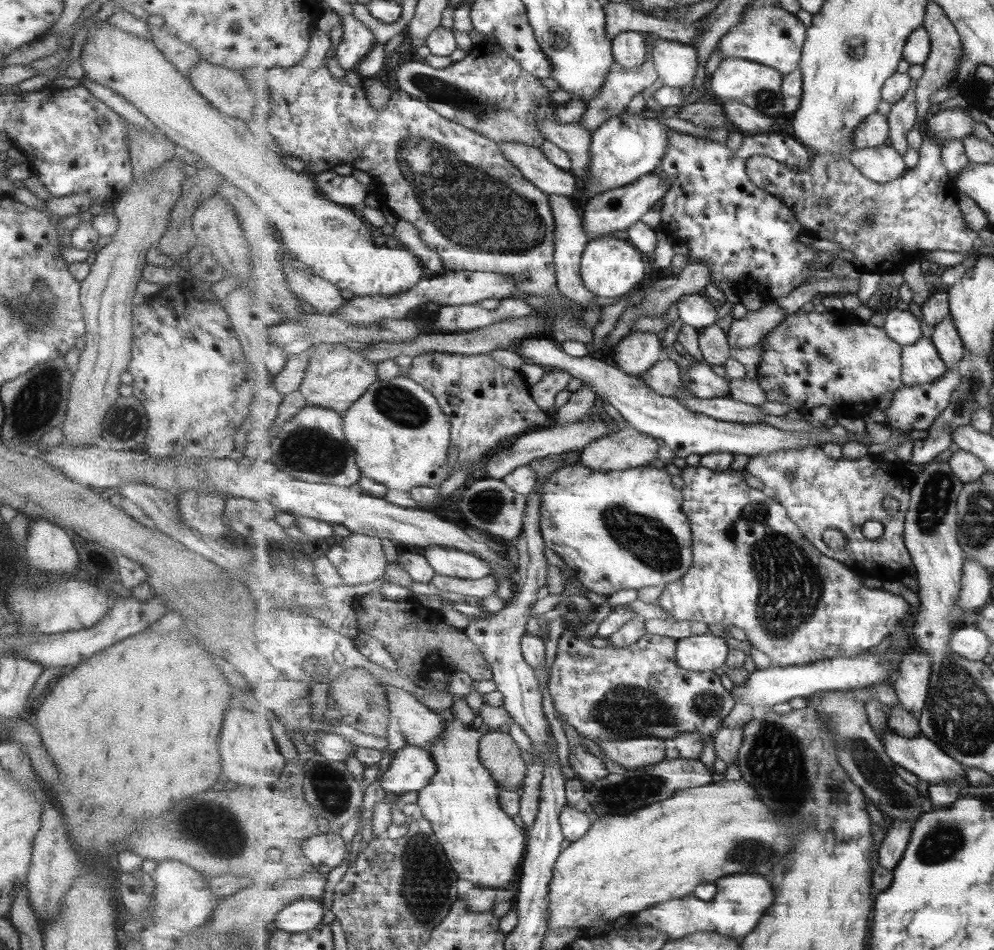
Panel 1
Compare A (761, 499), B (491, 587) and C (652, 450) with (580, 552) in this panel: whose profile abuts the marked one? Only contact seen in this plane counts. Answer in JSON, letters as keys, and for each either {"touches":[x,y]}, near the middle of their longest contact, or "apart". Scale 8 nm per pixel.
{"A":{"touches":[693,539]},"B":"apart","C":{"touches":[609,470]}}

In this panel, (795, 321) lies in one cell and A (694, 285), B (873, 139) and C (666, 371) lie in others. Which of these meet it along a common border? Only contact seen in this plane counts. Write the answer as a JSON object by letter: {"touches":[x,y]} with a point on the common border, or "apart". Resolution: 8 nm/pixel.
{"A":"apart","B":"apart","C":"apart"}

